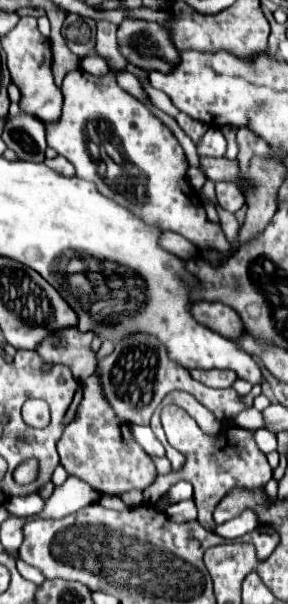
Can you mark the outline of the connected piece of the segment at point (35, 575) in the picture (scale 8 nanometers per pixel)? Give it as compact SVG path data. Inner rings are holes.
M17 559L17 569L19 569L19 573L21 573L27 581L33 581L35 585L39 585L41 581L45 581L45 577L43 577L39 571L35 571L35 567L25 565L21 559Z

